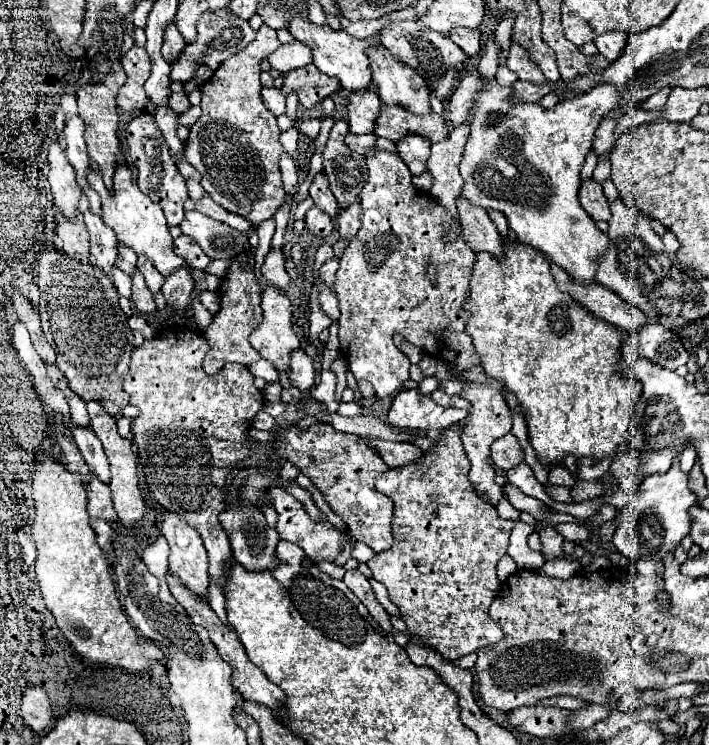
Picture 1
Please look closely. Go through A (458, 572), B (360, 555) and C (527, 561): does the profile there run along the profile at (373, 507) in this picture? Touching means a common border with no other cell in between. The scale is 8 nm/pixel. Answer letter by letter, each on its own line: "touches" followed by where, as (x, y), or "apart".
A: touches (393, 510)
B: touches (366, 545)
C: apart

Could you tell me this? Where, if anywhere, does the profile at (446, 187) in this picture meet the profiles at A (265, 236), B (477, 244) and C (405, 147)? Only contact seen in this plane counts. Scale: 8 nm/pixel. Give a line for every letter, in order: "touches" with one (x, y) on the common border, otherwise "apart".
A: apart
B: touches (455, 204)
C: touches (428, 156)

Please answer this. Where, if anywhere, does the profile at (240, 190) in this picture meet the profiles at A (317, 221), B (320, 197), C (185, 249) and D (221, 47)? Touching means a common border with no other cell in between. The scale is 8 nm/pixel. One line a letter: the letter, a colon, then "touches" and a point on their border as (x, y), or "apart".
A: apart
B: apart
C: apart
D: touches (236, 52)

